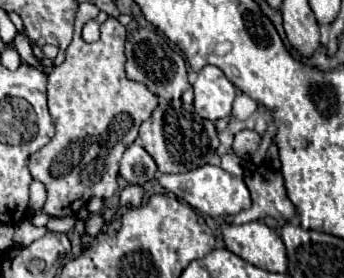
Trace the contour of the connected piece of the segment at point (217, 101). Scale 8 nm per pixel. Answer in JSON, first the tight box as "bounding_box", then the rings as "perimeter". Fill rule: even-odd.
{"bounding_box":[193,66,235,120],"perimeter":[[[205,66],[193,84],[195,110],[207,120],[219,120],[231,114],[231,104],[235,100],[235,86],[225,78],[225,74],[215,66]]]}

